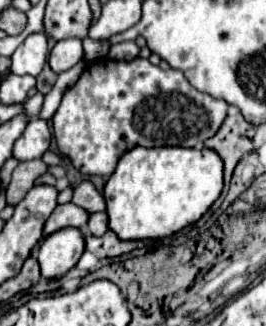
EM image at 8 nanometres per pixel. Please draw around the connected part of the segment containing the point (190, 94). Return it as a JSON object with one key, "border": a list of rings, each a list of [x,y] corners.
{"border":[[[143,57],[133,61],[113,61],[99,59],[87,65],[79,81],[63,93],[61,105],[51,117],[53,135],[59,151],[67,155],[75,169],[83,175],[101,175],[109,177],[117,161],[123,153],[133,147],[163,147],[163,145],[179,145],[179,147],[201,147],[205,139],[213,137],[227,117],[227,103],[221,99],[213,99],[207,93],[197,91],[189,85],[185,75],[175,69],[163,71],[161,67],[149,63]]]}

